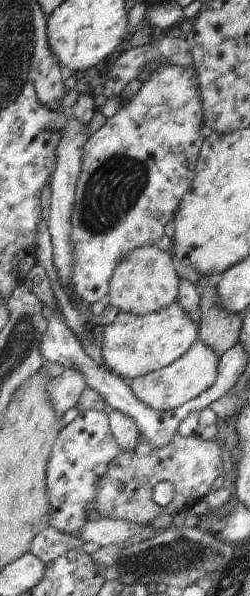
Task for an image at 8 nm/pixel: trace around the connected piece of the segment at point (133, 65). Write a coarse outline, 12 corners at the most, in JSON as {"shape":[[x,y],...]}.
{"shape":[[164,37],[123,52],[102,79],[119,96],[142,72],[163,62],[191,67],[189,43]]}

